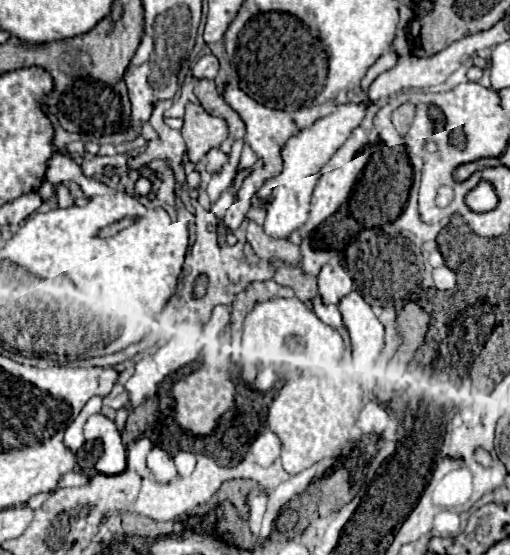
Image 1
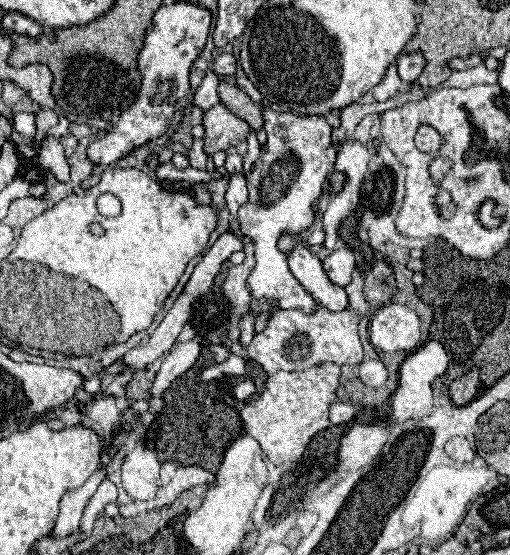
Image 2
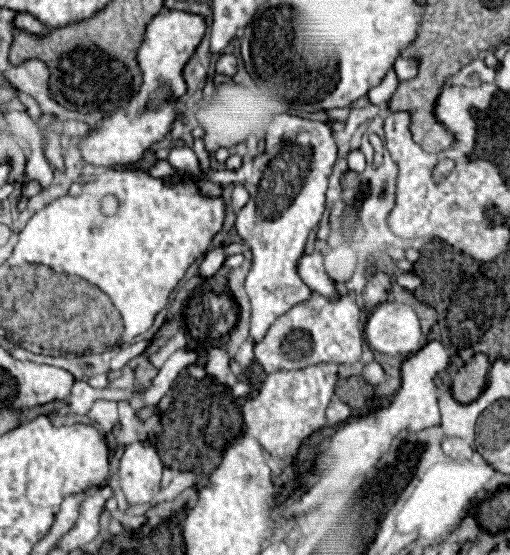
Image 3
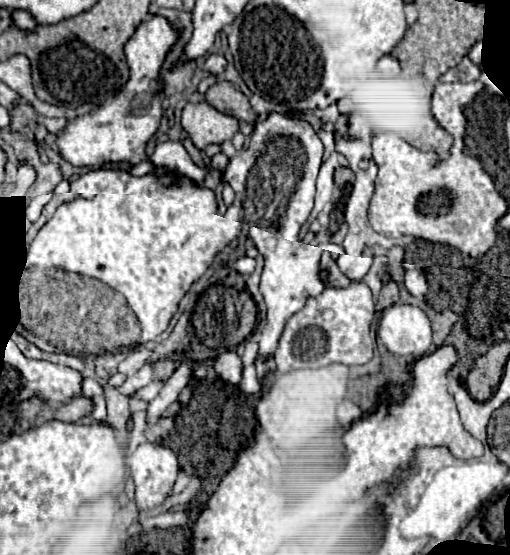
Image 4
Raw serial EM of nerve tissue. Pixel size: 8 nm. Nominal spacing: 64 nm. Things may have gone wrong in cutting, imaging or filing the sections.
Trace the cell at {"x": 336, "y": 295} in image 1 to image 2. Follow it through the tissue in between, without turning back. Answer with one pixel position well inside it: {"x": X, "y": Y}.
{"x": 340, "y": 266}

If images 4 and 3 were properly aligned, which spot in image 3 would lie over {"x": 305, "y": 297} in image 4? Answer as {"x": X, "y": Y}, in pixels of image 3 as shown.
{"x": 292, "y": 296}

